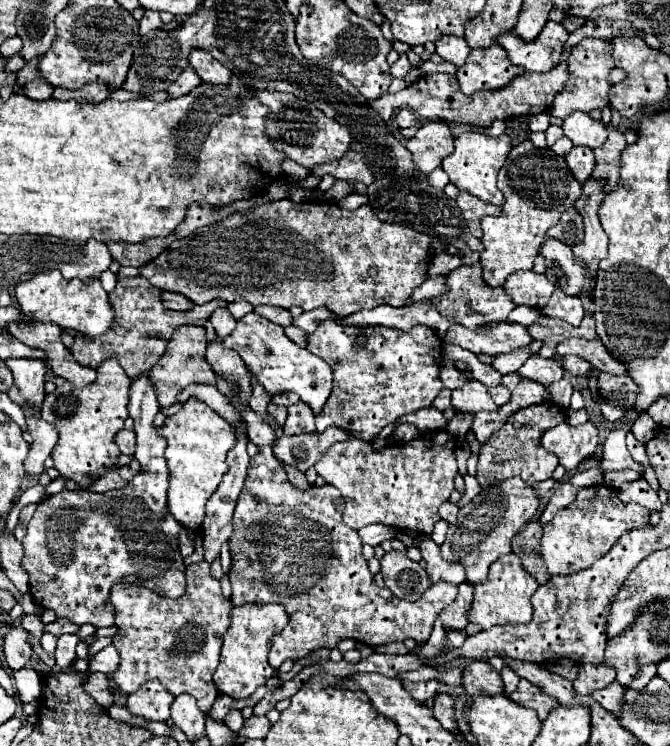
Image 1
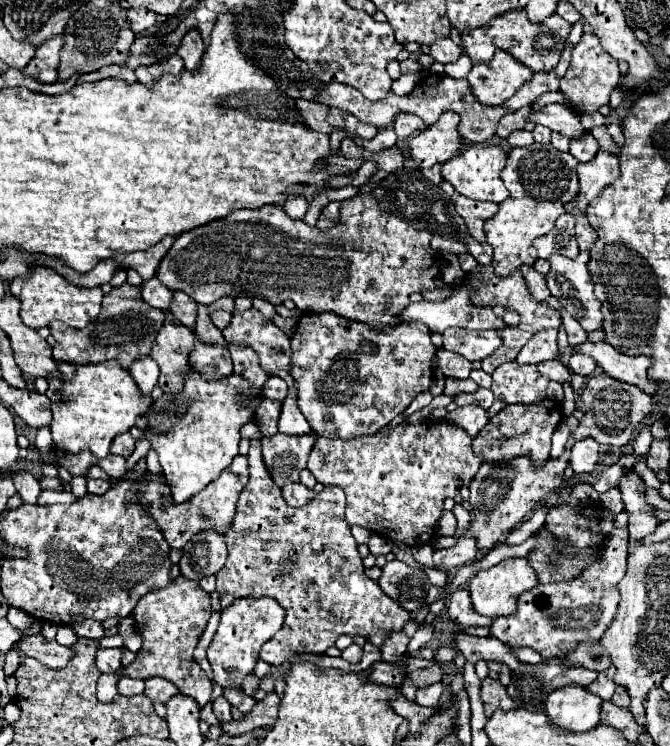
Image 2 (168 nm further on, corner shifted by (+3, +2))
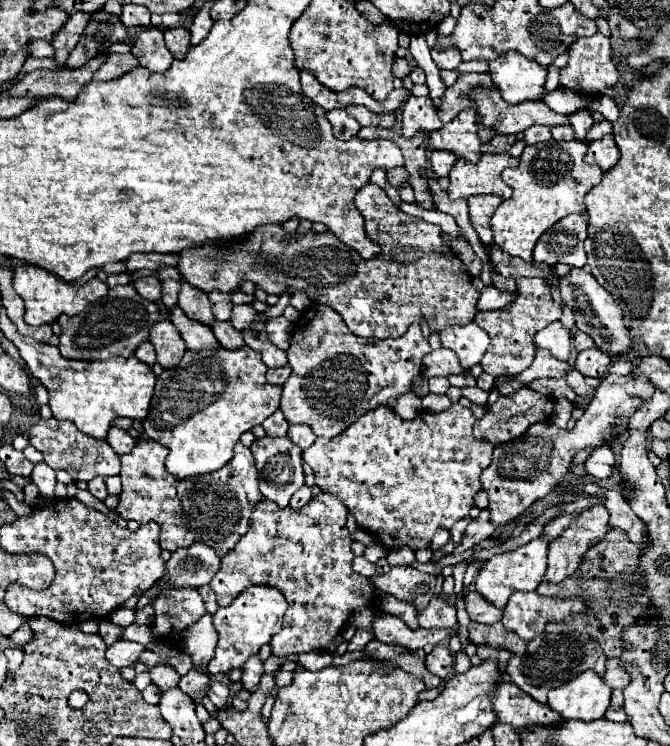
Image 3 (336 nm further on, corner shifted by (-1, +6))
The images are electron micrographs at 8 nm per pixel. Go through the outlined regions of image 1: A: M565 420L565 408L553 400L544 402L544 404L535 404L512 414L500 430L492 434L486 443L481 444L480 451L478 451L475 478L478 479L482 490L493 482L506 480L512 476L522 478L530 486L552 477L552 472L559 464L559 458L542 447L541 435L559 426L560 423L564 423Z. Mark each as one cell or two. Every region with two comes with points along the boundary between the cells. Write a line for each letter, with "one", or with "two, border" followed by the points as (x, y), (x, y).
A: one

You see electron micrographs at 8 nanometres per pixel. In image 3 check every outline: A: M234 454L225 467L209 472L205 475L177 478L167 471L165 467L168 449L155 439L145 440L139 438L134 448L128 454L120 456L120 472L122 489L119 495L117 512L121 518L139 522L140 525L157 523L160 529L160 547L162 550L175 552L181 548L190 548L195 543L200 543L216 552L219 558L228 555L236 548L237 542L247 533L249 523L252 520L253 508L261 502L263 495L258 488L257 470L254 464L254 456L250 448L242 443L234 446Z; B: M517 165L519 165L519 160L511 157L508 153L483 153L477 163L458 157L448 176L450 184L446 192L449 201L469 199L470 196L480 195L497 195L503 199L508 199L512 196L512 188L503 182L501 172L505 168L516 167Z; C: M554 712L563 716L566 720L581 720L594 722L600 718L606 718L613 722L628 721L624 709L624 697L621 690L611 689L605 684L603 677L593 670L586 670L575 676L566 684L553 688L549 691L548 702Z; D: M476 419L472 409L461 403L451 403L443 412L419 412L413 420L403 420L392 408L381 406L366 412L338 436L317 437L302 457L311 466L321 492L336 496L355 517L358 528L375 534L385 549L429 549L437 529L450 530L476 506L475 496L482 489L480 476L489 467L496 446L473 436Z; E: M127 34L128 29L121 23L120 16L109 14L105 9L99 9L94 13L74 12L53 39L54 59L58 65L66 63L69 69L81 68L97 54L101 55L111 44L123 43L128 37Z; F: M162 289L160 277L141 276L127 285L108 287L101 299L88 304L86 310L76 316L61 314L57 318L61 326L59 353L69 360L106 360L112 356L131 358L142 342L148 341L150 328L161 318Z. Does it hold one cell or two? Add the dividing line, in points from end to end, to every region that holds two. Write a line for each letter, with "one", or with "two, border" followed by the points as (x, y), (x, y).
A: one
B: one
C: two, border (612, 689), (609, 707), (604, 712), (604, 716)
D: one
E: two, border (92, 13), (83, 33), (70, 50), (66, 62)
F: two, border (132, 283), (132, 287), (139, 295), (159, 304)

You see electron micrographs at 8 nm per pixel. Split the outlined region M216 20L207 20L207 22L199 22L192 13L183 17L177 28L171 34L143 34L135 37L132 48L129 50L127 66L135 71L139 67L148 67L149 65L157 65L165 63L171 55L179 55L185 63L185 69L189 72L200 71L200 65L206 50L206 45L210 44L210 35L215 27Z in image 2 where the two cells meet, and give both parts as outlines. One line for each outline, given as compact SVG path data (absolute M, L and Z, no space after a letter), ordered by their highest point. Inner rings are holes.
M192 13L183 17L177 28L171 34L143 34L135 37L132 48L129 50L127 66L135 71L139 67L148 67L165 63L171 55L178 55L181 39L189 32L196 29L202 36L205 45L210 44L210 35L215 27L216 20L199 22Z
M189 29L185 37L181 39L181 45L178 50L178 55L185 63L185 69L189 72L200 71L200 65L206 45L203 43L202 36L196 29Z

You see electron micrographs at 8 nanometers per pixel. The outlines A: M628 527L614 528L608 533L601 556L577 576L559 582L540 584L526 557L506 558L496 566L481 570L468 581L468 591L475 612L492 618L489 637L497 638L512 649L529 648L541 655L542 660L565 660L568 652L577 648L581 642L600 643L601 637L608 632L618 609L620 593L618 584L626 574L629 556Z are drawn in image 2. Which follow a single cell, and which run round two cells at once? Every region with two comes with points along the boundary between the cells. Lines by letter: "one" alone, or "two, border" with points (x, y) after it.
A: two, border (539, 583), (525, 591), (516, 600), (515, 612), (493, 619)

